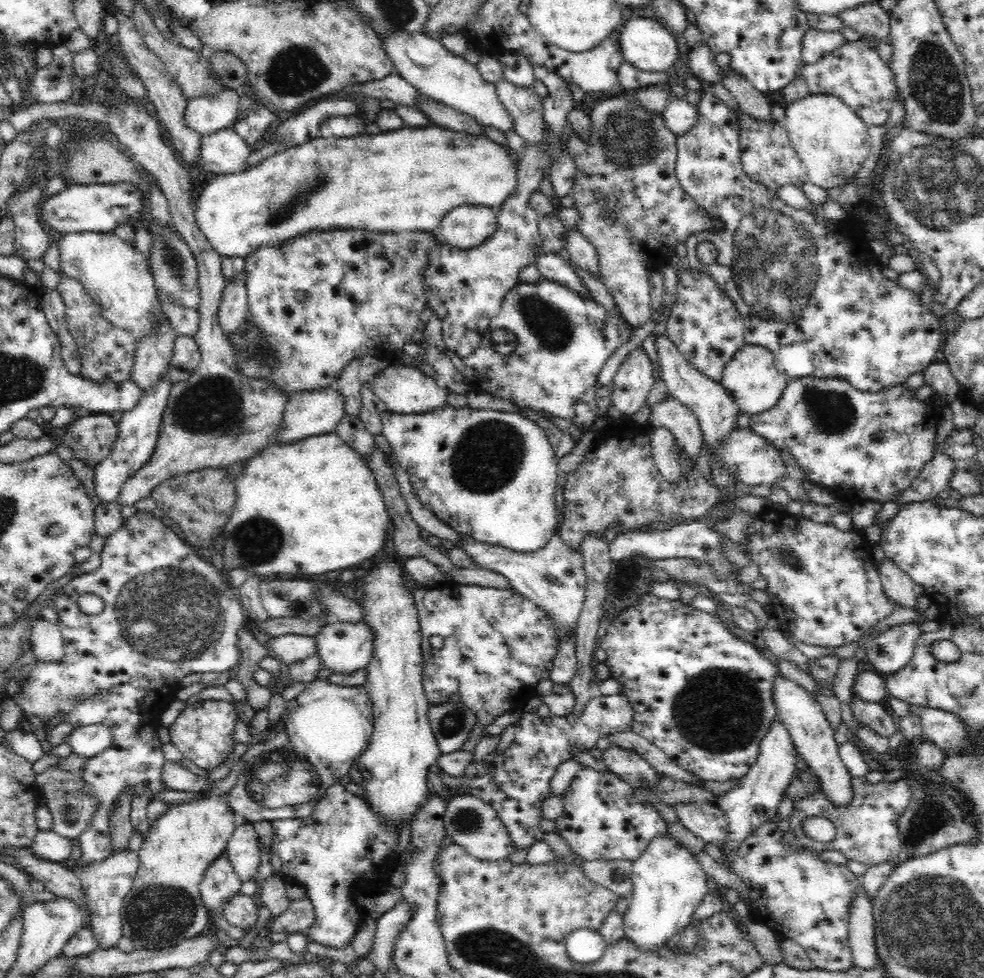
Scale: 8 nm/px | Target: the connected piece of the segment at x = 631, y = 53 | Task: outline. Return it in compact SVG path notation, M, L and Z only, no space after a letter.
M630 18L619 29L619 49L626 62L644 72L666 72L678 60L677 39L658 21Z

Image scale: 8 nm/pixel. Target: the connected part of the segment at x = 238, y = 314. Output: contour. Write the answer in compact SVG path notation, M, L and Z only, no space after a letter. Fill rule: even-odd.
M245 271L227 280L220 301L218 319L225 335L237 330L242 320L248 316L248 291L245 285Z

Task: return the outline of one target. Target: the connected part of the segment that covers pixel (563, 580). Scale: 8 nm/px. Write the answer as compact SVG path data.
M555 532L546 546L534 552L516 552L481 543L468 535L464 535L464 537L461 547L469 554L474 566L499 572L508 580L511 589L539 605L551 617L556 625L558 644L564 637L571 637L575 634L587 589L584 557L580 550L564 543L559 532Z

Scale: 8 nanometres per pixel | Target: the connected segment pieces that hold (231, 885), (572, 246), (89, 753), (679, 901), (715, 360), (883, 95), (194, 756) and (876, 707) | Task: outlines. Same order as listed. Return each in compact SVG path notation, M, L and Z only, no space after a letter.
M225 853L218 856L203 873L199 884L203 905L209 915L221 914L224 898L234 896L240 890L240 879Z
M578 229L566 232L566 244L569 262L578 269L586 270L598 279L599 258L594 246L580 235Z
M89 724L75 728L68 735L67 742L72 746L74 754L79 754L92 761L93 756L113 743L113 732L111 728L103 724Z
M655 836L648 849L633 862L633 880L627 910L622 913L624 937L642 951L657 951L677 933L685 930L693 920L697 906L709 893L706 874L696 864L692 854L680 848L668 836Z
M685 271L678 281L678 300L666 311L664 333L688 363L708 379L721 383L724 368L736 351L745 346L745 327L732 300L710 275Z
M874 39L847 41L814 64L806 64L801 60L794 78L804 79L810 96L828 95L840 98L868 128L882 126L889 118L897 94L895 77L888 64L880 58L876 46Z
M206 699L206 702L198 701L187 705L167 729L170 743L182 753L182 756L198 768L211 771L226 760L226 754L233 752L232 735L235 724L238 724L238 721L232 703L222 699Z
M855 695L848 705L859 728L868 726L874 732L886 738L897 731L894 716L888 707L877 702L862 700L859 696Z

